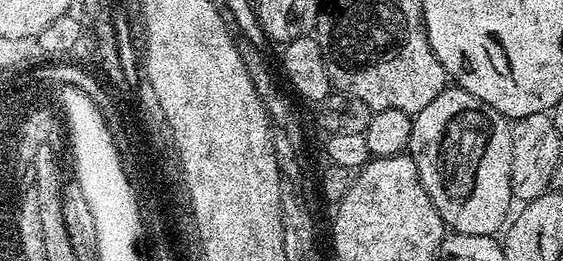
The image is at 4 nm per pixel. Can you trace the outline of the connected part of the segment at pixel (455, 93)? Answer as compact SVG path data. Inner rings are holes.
M449 86L413 118L407 154L412 156L418 177L426 193L430 193L430 201L434 201L434 209L438 209L445 228L458 235L495 236L509 222L512 203L514 204L510 189L512 123L502 113L498 113L469 91L462 90L460 86Z

